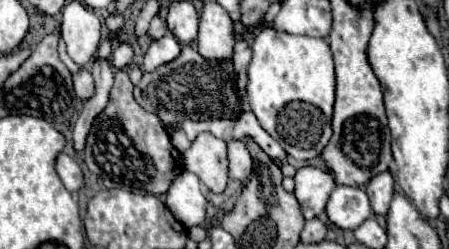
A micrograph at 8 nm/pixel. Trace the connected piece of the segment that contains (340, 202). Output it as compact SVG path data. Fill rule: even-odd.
M337 186L329 196L325 212L331 224L341 230L355 230L363 220L371 218L371 206L365 190L351 186Z

